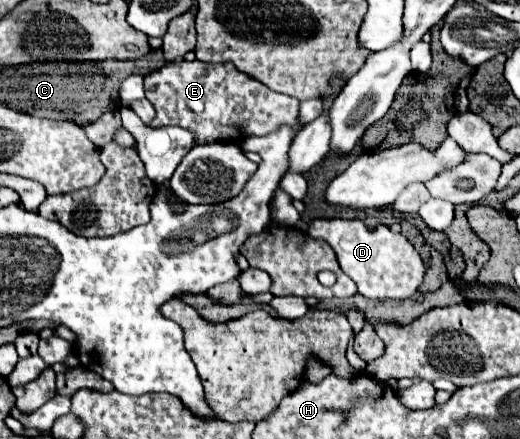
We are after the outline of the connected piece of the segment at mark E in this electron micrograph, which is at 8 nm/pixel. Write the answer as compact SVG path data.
M166 63L162 69L144 77L144 89L146 99L156 109L156 117L148 123L148 127L178 125L192 129L196 133L196 143L242 141L248 135L268 135L282 123L298 127L298 99L268 89L228 63Z

